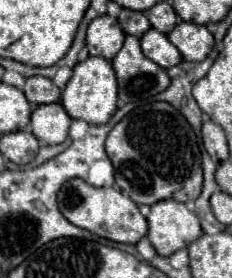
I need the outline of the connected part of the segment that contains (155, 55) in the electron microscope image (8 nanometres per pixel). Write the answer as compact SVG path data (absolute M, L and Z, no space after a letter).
M150 28L150 30L140 38L140 44L142 44L144 56L148 56L152 62L156 62L156 64L162 66L162 68L176 66L176 64L182 60L178 48L166 38L166 34L160 34L160 32L154 30L154 28Z

